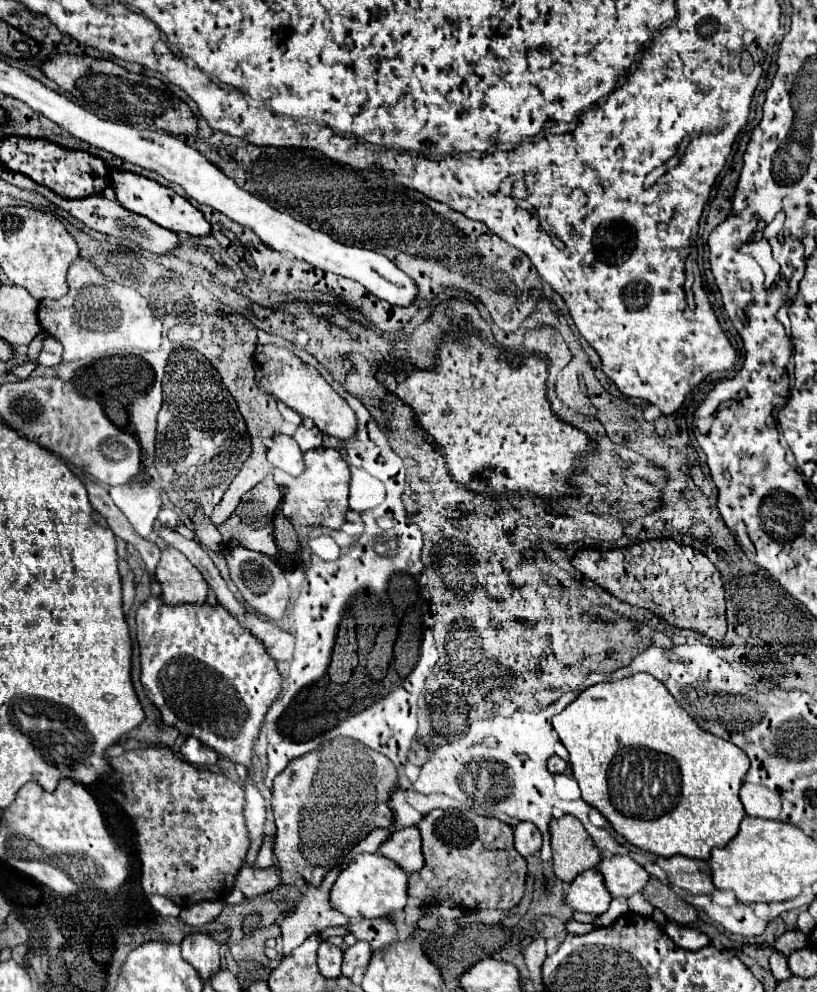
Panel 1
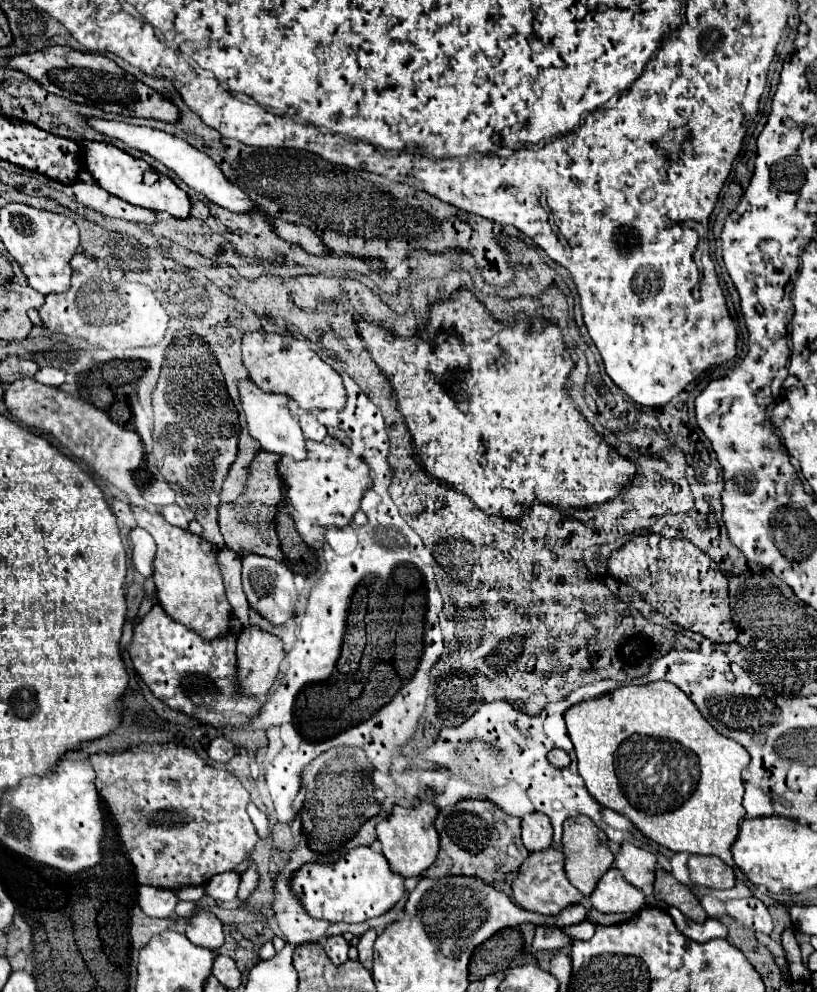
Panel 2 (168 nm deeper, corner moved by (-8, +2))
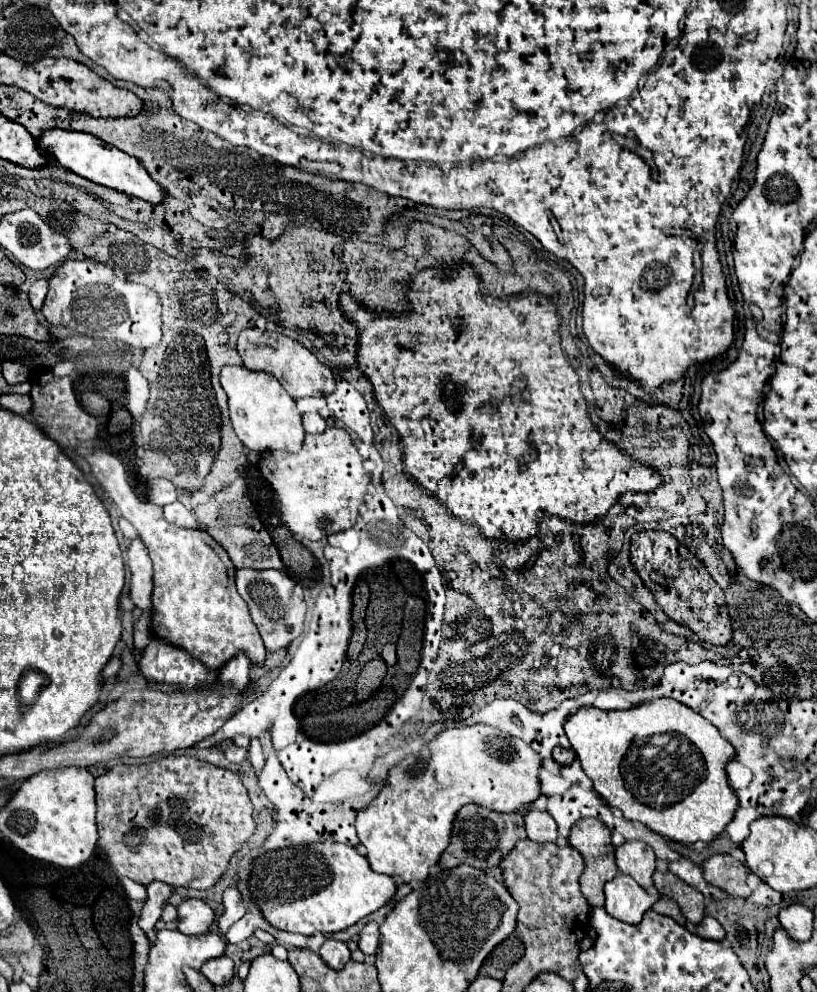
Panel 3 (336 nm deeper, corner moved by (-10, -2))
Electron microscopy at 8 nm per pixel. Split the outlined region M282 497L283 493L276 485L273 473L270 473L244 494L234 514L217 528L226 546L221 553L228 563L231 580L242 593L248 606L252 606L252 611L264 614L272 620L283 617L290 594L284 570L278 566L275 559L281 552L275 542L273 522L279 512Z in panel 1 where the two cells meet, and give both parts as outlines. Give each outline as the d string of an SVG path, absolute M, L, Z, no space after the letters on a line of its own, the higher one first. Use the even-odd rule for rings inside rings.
M273 473L268 474L264 480L261 480L247 494L244 494L234 514L217 528L222 535L225 546L241 545L270 557L276 557L281 554L275 542L273 522L276 513L279 512L282 497L283 493L276 485Z
M241 545L225 547L221 552L226 558L230 578L242 593L248 606L252 606L252 611L264 614L272 620L281 619L285 613L286 602L288 602L288 582L284 576L284 570L278 566L275 557L266 556L250 548Z

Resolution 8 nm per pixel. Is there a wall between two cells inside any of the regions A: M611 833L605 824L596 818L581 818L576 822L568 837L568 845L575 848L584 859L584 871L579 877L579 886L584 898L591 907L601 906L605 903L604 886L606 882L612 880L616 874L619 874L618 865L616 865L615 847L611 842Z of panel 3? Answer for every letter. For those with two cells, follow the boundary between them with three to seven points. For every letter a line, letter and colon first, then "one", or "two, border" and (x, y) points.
A: one

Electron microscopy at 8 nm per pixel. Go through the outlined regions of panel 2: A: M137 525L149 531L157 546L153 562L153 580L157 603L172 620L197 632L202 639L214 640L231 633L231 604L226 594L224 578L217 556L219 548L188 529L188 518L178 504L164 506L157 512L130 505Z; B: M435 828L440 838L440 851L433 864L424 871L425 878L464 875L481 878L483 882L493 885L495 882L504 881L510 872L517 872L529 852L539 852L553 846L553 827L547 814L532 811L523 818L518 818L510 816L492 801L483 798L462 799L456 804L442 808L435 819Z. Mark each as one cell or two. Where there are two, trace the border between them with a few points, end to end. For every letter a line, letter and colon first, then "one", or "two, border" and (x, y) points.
A: two, border (158, 510), (170, 523), (186, 529)
B: two, border (521, 818), (521, 841), (529, 851)

